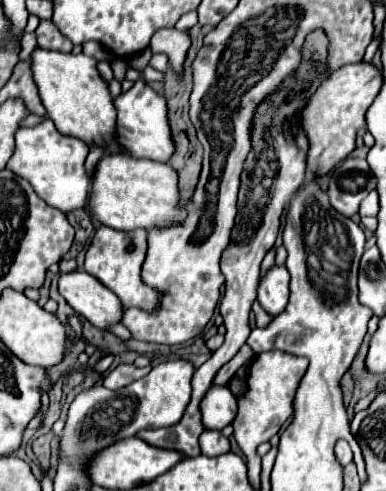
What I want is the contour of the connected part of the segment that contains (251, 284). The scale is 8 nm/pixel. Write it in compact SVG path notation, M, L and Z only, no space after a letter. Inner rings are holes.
M316 29L314 33L308 33L304 47L302 47L302 65L282 85L278 85L278 91L274 91L266 101L258 105L254 111L254 121L250 129L250 153L244 161L242 177L240 177L240 193L238 193L238 215L236 225L232 233L232 241L228 249L222 255L222 273L226 277L226 291L220 301L220 313L224 317L226 325L226 341L220 349L212 353L212 357L194 371L192 377L192 401L186 407L186 413L180 423L174 427L164 429L152 429L152 431L140 431L138 437L148 441L154 447L162 449L174 449L188 457L200 455L198 437L204 431L202 417L200 417L200 401L206 395L208 387L212 385L214 375L218 369L228 363L238 349L246 343L250 335L250 323L248 315L252 309L252 303L256 301L256 289L260 281L260 263L264 255L274 247L274 241L280 231L280 215L286 207L286 203L292 199L292 195L298 191L298 187L304 181L306 175L306 153L308 153L308 137L302 129L300 111L306 107L318 85L330 77L328 71L328 45L330 39L322 29Z

